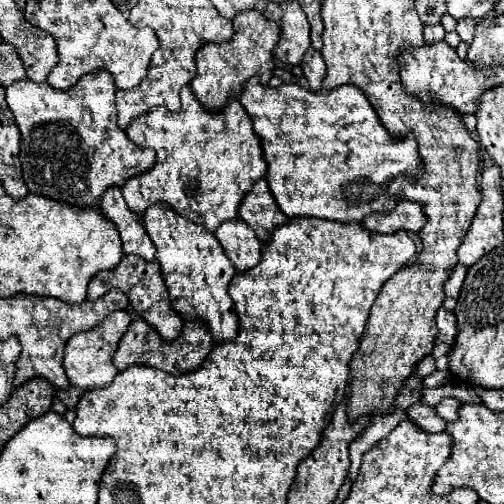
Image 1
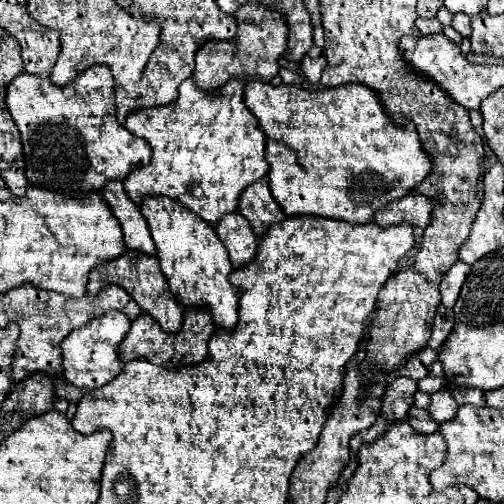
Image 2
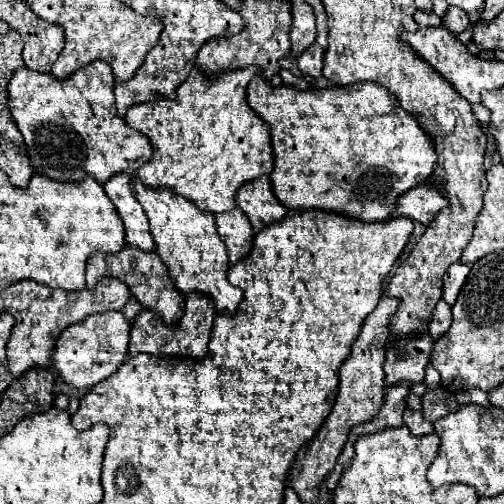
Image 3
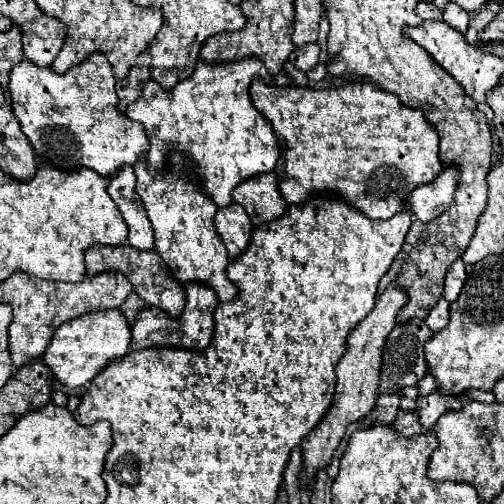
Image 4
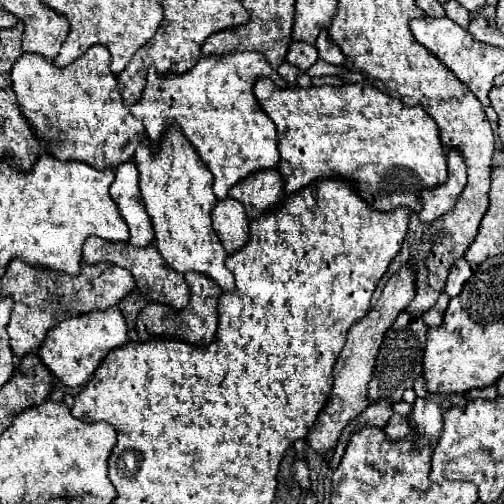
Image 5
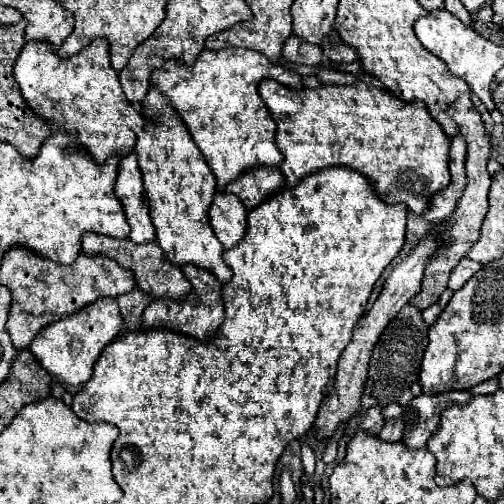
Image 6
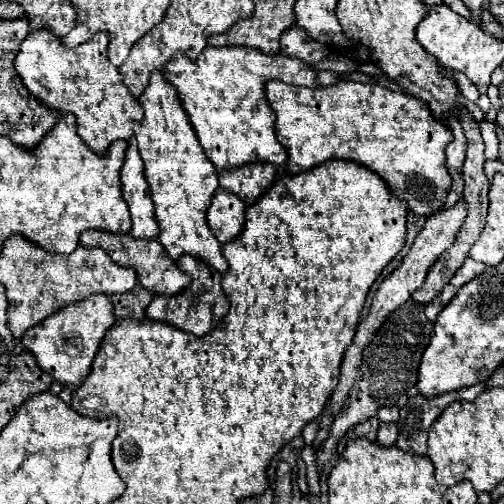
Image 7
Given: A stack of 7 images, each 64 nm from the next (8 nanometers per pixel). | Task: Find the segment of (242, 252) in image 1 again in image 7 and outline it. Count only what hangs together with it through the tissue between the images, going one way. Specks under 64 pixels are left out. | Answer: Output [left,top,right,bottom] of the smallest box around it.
[206,188,246,244]

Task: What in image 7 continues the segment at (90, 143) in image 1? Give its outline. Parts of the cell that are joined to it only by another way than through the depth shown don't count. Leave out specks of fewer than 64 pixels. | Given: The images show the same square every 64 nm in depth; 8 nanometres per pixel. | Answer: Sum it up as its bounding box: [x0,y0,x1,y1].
[14,28,144,154]

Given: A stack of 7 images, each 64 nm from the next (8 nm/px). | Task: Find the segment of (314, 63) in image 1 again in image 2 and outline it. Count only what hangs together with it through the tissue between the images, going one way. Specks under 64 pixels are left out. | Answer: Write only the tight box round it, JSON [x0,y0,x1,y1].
[300,46,326,86]

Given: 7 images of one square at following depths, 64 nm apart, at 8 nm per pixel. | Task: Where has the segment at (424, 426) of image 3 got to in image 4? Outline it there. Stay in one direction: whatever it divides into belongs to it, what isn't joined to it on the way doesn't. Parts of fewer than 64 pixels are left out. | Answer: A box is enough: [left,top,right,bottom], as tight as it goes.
[394,412,424,436]

